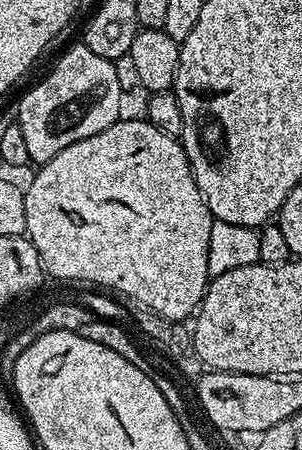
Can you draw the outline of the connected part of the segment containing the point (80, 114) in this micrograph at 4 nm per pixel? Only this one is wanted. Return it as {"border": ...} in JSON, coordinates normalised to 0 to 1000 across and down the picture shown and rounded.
{"border":[[[275,96],[248,100],[185,138],[169,162],[146,178],[129,178],[63,222],[63,258],[56,273],[70,280],[70,298],[83,298],[83,318],[96,333],[96,351],[119,367],[175,353],[215,324],[242,324],[242,316],[268,316],[268,307],[308,307],[308,298],[334,298],[364,276],[397,264],[394,238],[407,231],[414,207],[401,182],[387,182],[387,156],[371,136],[308,120]]]}

